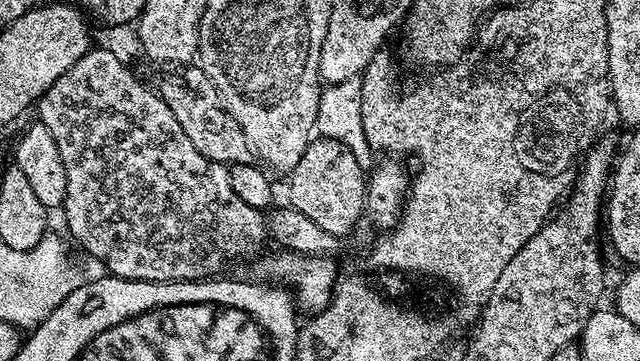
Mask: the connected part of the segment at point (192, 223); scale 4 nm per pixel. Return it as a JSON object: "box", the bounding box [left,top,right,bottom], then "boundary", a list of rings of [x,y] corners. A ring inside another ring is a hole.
{"box":[36,47,268,284],"boundary":[[[91,47],[85,61],[72,70],[65,72],[60,86],[48,89],[36,105],[37,119],[52,134],[56,141],[56,150],[60,150],[60,162],[64,162],[64,174],[68,178],[66,187],[66,228],[74,235],[74,240],[90,256],[95,256],[103,264],[105,271],[112,276],[125,280],[155,280],[157,284],[181,282],[183,280],[209,280],[217,277],[233,260],[246,260],[254,256],[262,248],[262,243],[268,240],[268,220],[259,209],[248,206],[232,190],[230,169],[225,164],[215,164],[213,160],[204,158],[196,146],[192,146],[188,134],[184,134],[184,126],[176,122],[176,114],[168,110],[168,106],[153,87],[145,88],[134,77],[134,72],[114,52],[106,48]]]}

